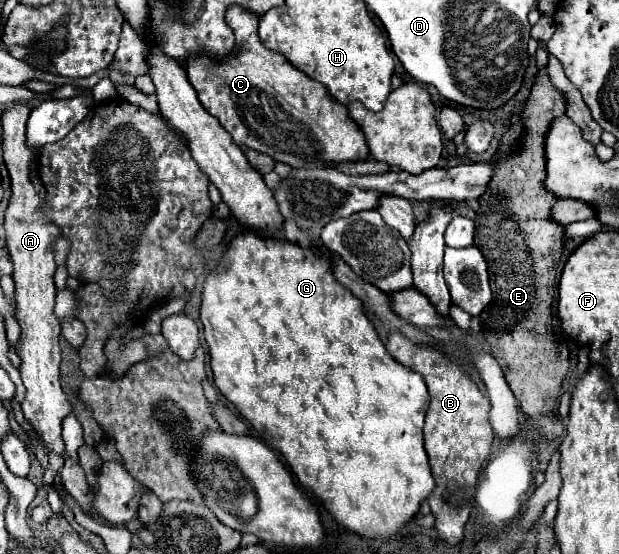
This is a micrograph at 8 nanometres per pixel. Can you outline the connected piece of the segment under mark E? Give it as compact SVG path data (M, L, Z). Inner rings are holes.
M544 70L538 72L520 118L526 128L524 144L516 154L496 164L488 190L478 200L480 208L474 220L474 244L486 256L492 288L492 300L480 314L480 326L520 410L546 440L564 432L564 424L556 418L556 406L562 380L570 368L568 344L554 334L552 318L552 304L558 296L558 280L562 274L564 226L550 220L550 208L556 198L542 184L546 178L544 134L550 122L564 112L564 96L550 84Z

